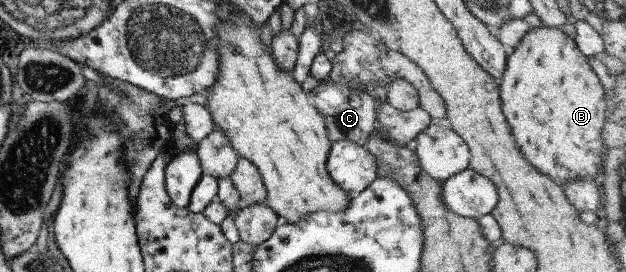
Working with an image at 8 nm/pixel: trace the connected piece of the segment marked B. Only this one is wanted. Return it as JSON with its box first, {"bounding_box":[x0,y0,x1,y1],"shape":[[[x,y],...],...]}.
{"bounding_box":[498,25,605,183],"shape":[[[546,25],[529,28],[505,58],[505,69],[498,80],[500,108],[512,128],[516,144],[532,166],[556,182],[590,177],[599,183],[604,169],[601,128],[605,121],[605,92],[589,62],[561,27]]]}

